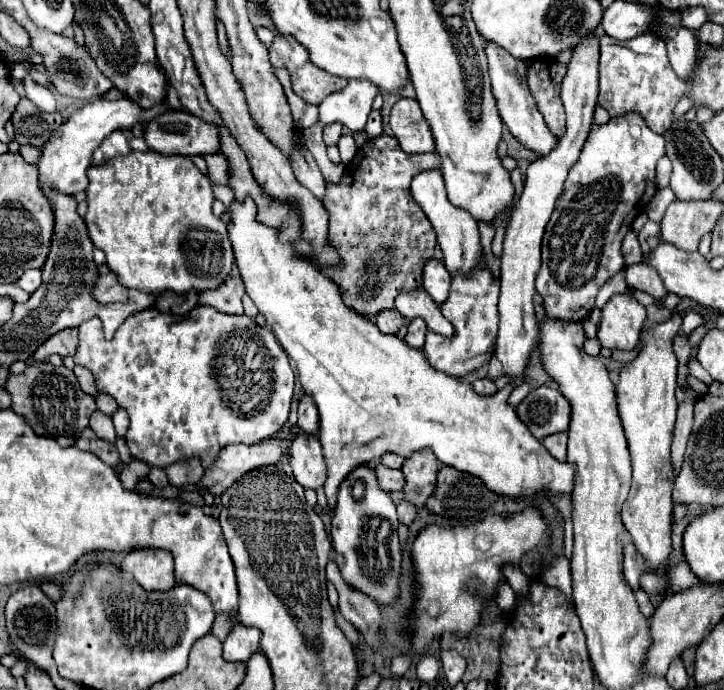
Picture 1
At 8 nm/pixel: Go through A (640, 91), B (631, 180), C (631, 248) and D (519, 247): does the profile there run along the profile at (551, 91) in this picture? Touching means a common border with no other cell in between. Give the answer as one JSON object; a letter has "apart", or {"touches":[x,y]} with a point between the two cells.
{"A":"apart","B":"apart","C":"apart","D":{"touches":[562,102]}}

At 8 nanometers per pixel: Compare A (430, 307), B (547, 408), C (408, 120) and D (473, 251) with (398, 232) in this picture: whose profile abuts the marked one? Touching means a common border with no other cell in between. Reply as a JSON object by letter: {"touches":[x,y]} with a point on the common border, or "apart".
{"A":{"touches":[404,291]},"B":"apart","C":{"touches":[410,152]},"D":{"touches":[419,204]}}

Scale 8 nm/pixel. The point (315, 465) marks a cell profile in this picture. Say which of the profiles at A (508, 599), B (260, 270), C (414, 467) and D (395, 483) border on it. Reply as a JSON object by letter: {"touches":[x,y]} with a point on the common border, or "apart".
{"A":"apart","B":{"touches":[323,458]},"C":"apart","D":"apart"}

